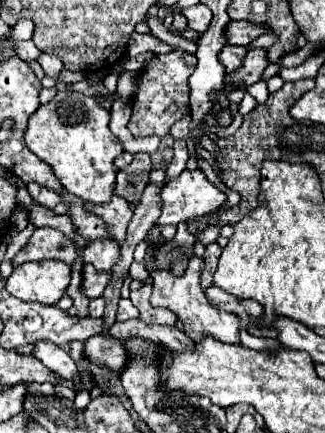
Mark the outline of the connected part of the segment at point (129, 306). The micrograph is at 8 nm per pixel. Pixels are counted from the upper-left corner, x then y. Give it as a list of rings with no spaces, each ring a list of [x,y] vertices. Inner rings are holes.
[[[120,300],[118,312],[116,312],[116,320],[118,322],[124,322],[124,320],[130,320],[130,318],[138,318],[136,306],[130,300]]]

